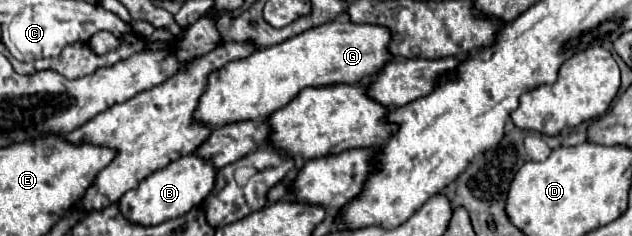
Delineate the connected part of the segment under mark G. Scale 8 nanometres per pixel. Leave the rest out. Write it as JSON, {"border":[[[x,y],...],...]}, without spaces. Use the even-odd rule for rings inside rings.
{"border":[[[325,22],[321,26],[309,28],[293,38],[287,38],[281,44],[267,46],[255,50],[251,56],[233,60],[219,70],[213,70],[207,76],[207,88],[199,98],[199,104],[193,112],[193,120],[201,122],[209,128],[243,122],[243,120],[263,120],[267,112],[275,112],[275,108],[283,108],[291,96],[297,96],[303,88],[325,88],[335,84],[359,84],[367,80],[367,76],[375,76],[385,62],[393,56],[383,52],[387,48],[387,28],[371,26],[371,24],[351,24],[351,22]]]}

